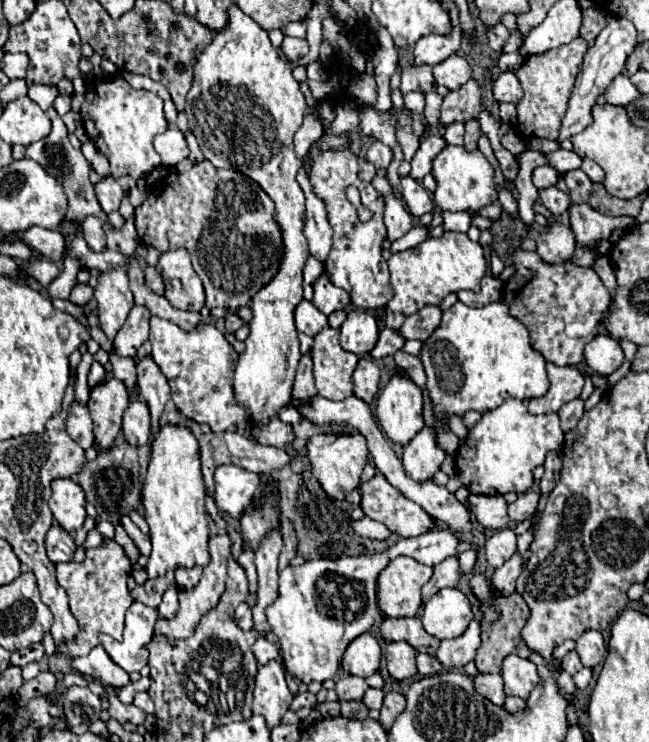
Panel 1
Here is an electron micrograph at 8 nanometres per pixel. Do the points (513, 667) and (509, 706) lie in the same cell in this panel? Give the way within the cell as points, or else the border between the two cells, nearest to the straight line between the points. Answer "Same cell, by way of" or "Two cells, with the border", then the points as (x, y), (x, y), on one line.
Two cells, with the border (505, 697), (517, 696), (523, 698), (524, 700), (527, 700)

